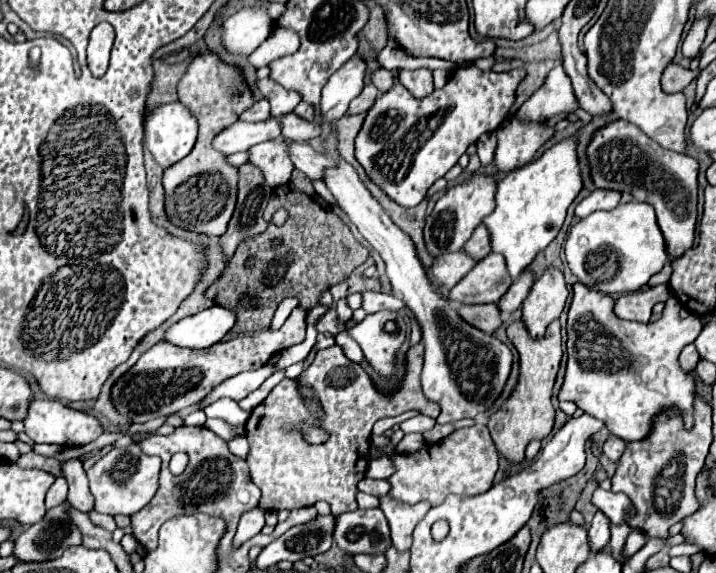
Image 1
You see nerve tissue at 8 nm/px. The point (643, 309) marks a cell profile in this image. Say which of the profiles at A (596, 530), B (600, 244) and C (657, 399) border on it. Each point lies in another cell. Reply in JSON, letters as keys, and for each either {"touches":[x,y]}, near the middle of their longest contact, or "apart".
{"A":"apart","B":{"touches":[635,291]},"C":{"touches":[626,318]}}

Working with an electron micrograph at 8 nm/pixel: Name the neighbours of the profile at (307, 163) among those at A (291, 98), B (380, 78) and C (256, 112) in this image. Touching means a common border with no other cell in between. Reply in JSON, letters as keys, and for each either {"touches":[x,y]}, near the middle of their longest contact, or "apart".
{"A":"apart","B":"apart","C":"apart"}

